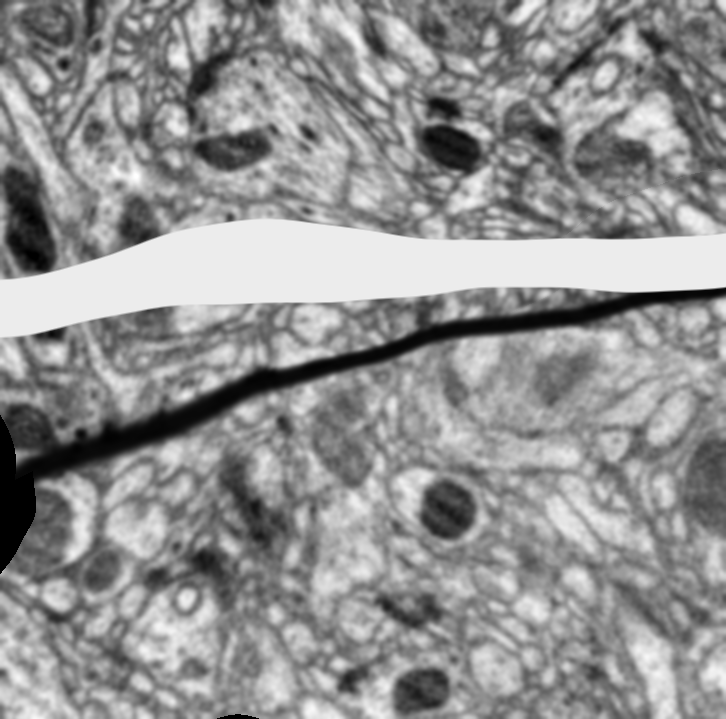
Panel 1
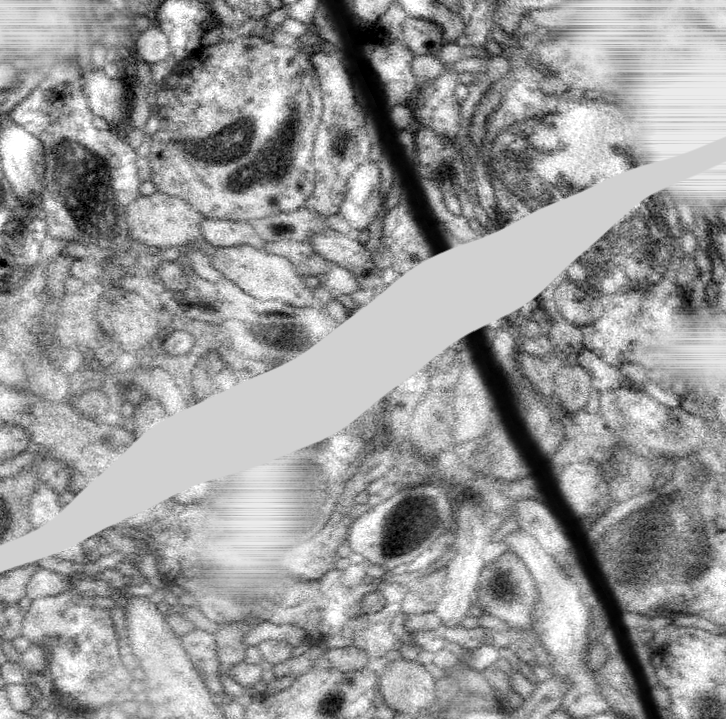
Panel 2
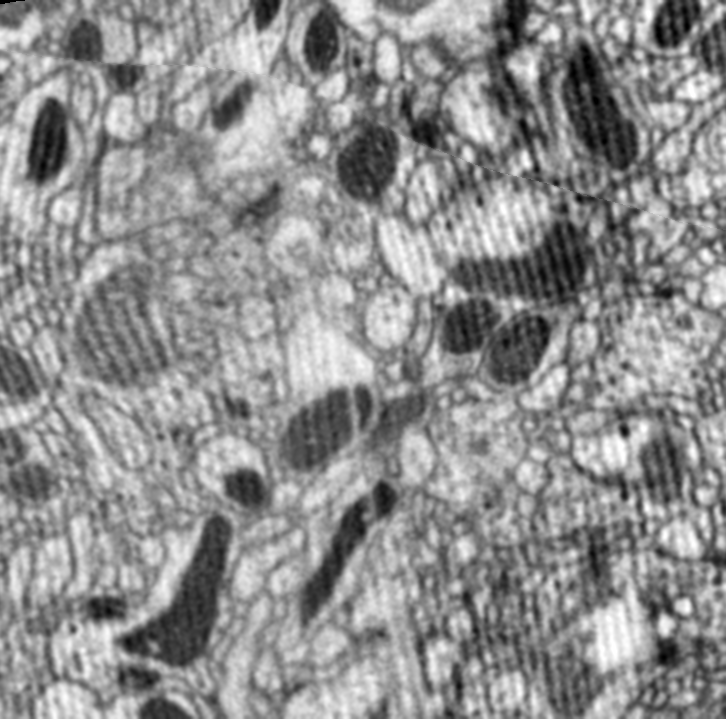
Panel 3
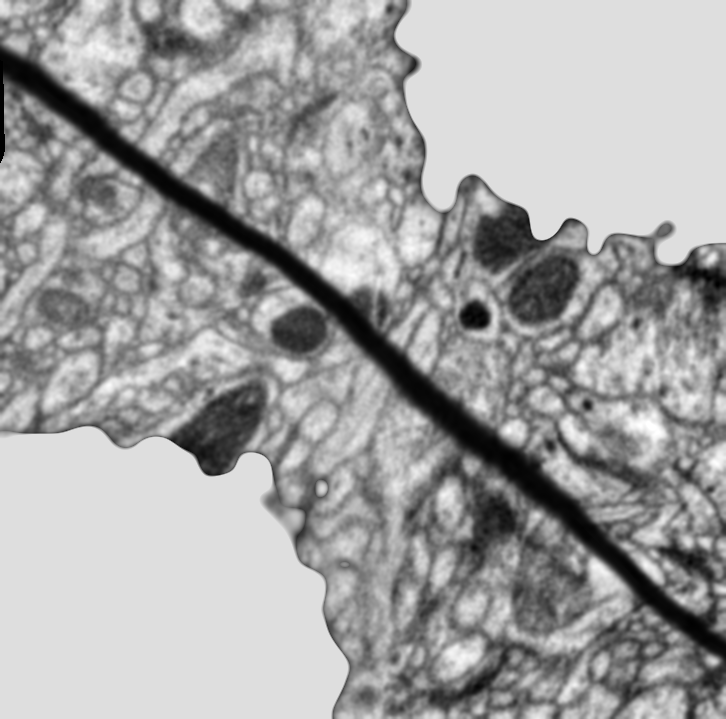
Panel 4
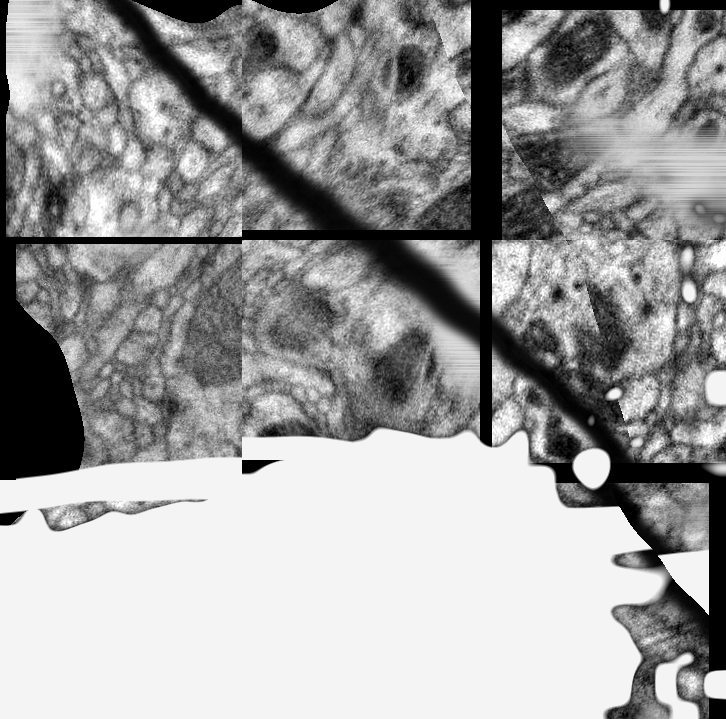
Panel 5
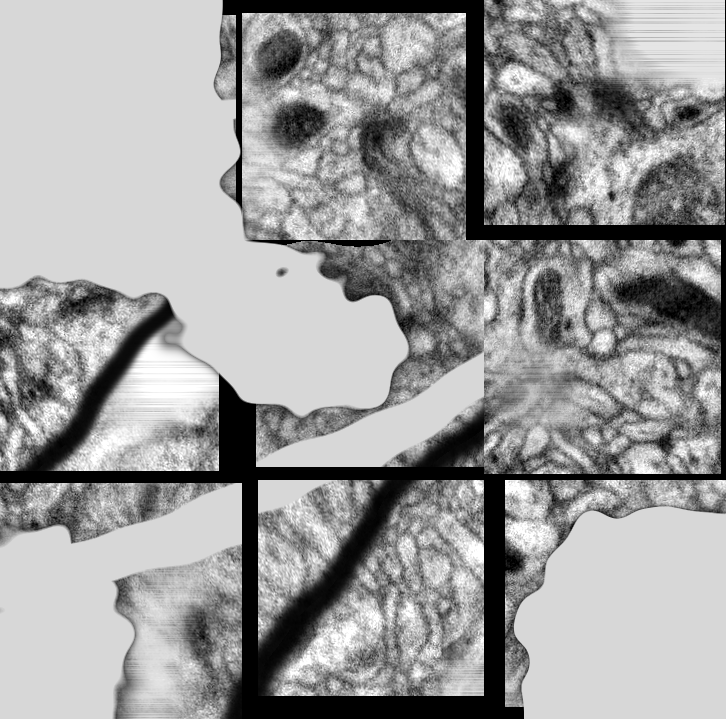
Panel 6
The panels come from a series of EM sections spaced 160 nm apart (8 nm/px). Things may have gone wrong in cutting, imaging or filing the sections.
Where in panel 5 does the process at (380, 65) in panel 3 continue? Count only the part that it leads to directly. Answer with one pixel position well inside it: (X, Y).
(649, 122)

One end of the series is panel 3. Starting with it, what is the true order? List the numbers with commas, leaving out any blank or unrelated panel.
3, 4, 5, 2, 1, 6

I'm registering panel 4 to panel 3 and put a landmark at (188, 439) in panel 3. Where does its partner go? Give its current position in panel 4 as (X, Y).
(266, 291)

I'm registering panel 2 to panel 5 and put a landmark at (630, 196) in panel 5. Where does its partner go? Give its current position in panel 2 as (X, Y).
(122, 100)

